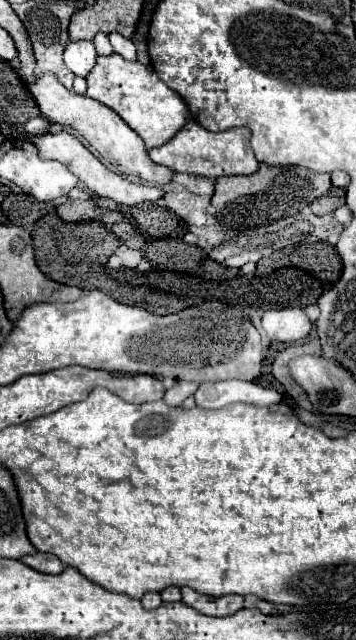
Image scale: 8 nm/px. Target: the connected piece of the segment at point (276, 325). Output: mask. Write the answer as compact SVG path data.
M287 307L263 313L263 329L269 339L293 343L305 339L311 331L309 317L299 307Z

